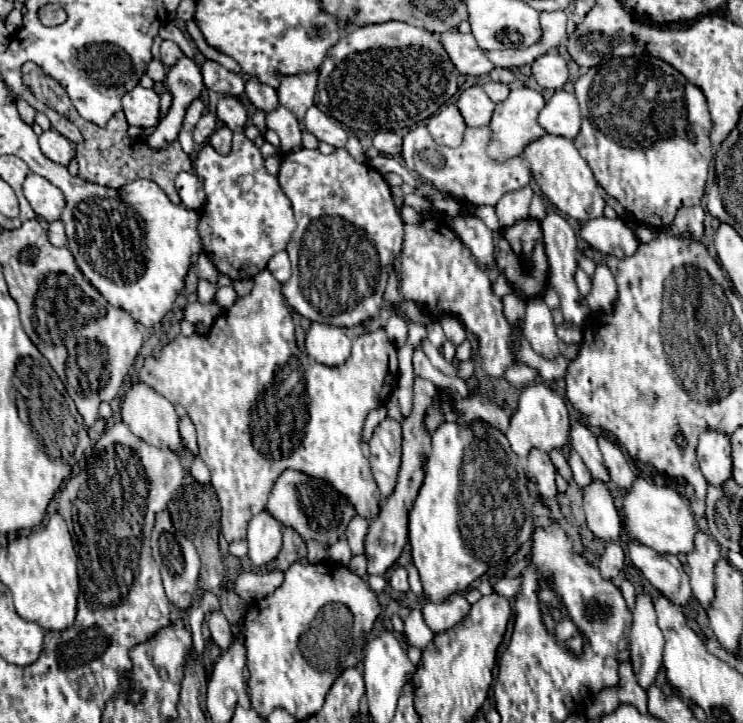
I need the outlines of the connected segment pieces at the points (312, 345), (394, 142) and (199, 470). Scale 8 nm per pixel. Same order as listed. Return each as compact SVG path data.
M313 322L305 348L311 360L325 366L341 366L351 356L351 340L345 336L343 328Z
M377 132L373 138L373 146L381 152L381 154L389 154L389 156L397 156L401 152L401 138L393 132Z
M195 458L195 462L191 464L191 476L199 482L199 484L207 484L209 482L209 470L203 464L201 458Z

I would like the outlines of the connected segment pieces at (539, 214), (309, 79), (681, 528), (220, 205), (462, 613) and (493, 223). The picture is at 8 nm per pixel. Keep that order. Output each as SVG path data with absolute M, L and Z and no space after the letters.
M534 195L530 208L529 208L529 215L532 218L541 220L545 216L545 208L543 204L543 199L540 195Z
M317 72L313 74L295 74L295 76L281 76L281 86L277 90L279 104L289 108L303 122L303 116L309 106L313 106L317 90Z
M635 478L633 486L621 492L621 516L621 524L631 540L653 548L659 554L685 554L693 550L693 536L699 528L691 508L673 488L655 486L645 478Z
M223 96L217 104L217 116L233 130L233 146L231 152L223 156L207 143L193 162L207 196L199 212L199 236L205 254L221 274L231 280L245 280L257 276L265 270L273 254L285 250L295 230L295 218L291 200L281 190L277 178L265 170L259 146L245 136L245 106L233 96Z
M453 594L443 602L425 600L421 606L421 612L423 612L425 624L429 624L429 628L435 634L439 634L439 632L449 630L453 624L461 622L467 616L469 608L471 604L461 594Z
M491 206L476 207L474 214L481 218L485 225L492 231L499 231L501 226L497 218L495 208Z

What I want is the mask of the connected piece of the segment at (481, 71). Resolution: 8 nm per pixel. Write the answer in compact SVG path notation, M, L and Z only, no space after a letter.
M443 32L439 38L441 46L449 54L453 66L461 74L471 74L471 76L485 76L493 70L493 64L485 58L483 50L477 46L471 34L461 34L461 32Z

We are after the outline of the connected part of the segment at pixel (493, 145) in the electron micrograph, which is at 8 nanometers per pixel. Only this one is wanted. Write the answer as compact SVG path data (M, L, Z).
M527 86L511 88L509 98L495 106L493 118L489 122L489 130L491 130L491 142L487 148L489 158L493 158L497 162L505 162L513 156L523 156L525 146L545 134L545 130L537 124L537 114L541 112L543 106L545 106L545 100L537 90L531 90Z

